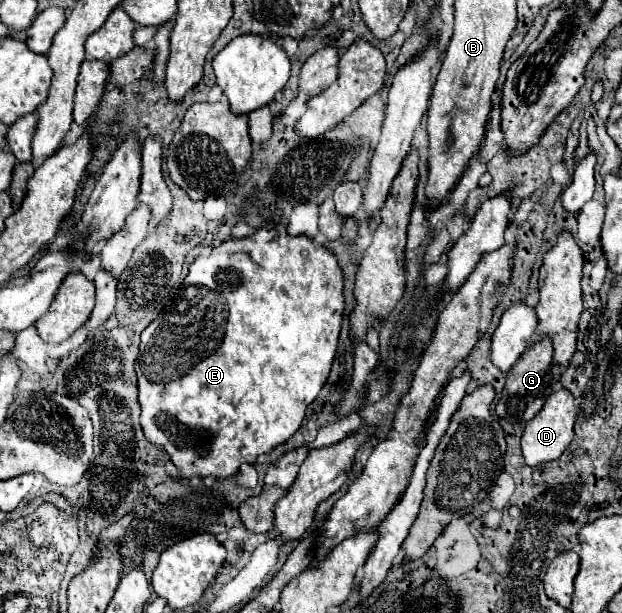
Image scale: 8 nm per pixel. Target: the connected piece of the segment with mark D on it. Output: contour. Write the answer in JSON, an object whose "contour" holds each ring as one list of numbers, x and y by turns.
{"contour":[[560,389,560,391,552,393,546,399,542,411,524,429,524,435,522,435,524,461,530,467,536,467,536,465,558,459,568,449,568,445,574,437,574,423,576,423,576,399,572,397,572,393,566,391,566,389]]}

